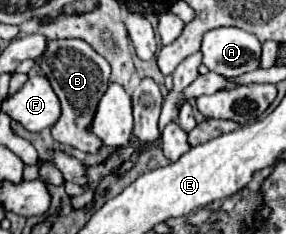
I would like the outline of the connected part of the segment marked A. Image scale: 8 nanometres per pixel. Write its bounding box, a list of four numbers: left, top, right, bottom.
[202,27,262,77]

